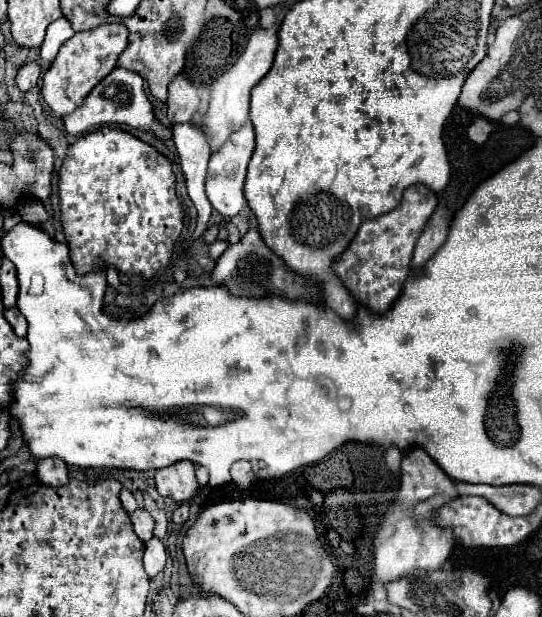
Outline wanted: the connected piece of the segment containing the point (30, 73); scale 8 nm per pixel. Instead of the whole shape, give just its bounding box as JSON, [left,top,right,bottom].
[16,63,42,93]

